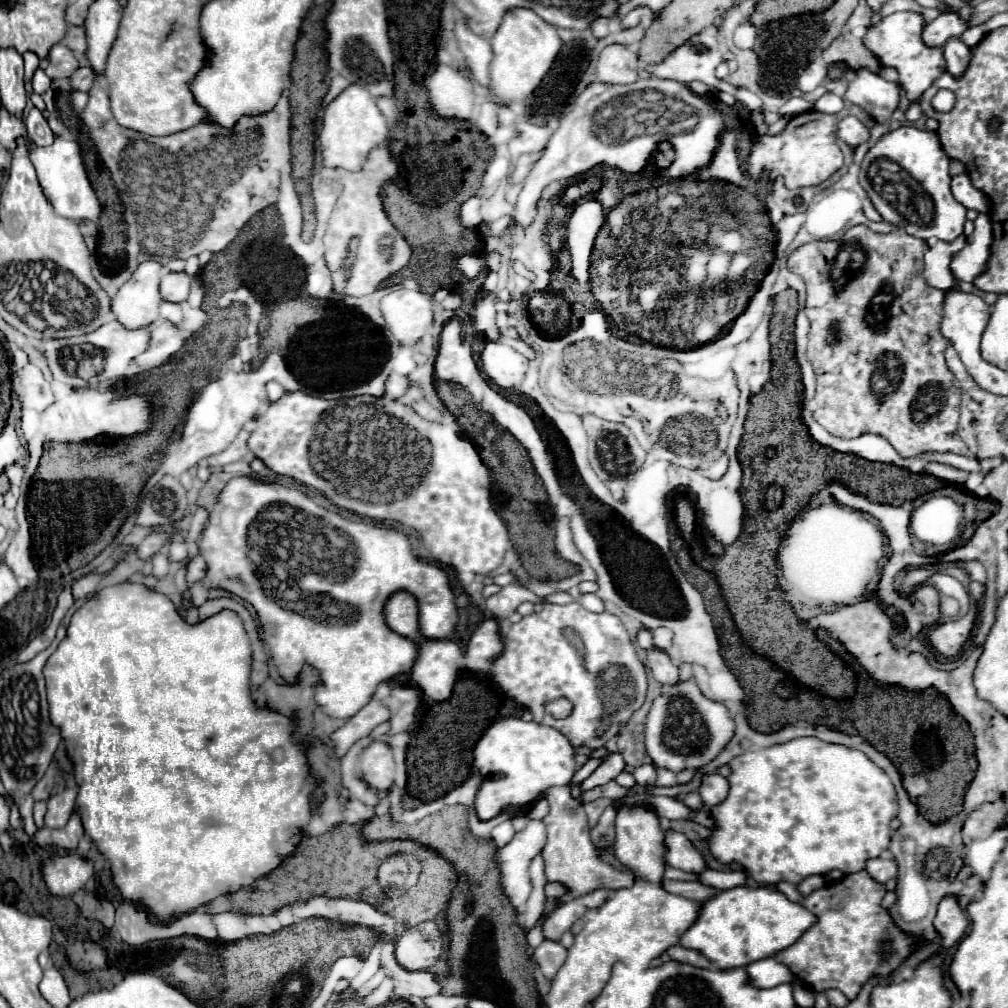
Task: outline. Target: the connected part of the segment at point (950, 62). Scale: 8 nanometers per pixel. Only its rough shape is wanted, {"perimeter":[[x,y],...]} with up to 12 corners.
{"perimeter":[[961,38],[943,44],[943,56],[953,76],[965,72],[969,48]]}

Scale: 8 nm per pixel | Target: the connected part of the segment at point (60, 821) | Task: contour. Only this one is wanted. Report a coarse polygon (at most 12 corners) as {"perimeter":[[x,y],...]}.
{"perimeter":[[77,786],[47,800],[45,826],[63,828],[73,812]]}

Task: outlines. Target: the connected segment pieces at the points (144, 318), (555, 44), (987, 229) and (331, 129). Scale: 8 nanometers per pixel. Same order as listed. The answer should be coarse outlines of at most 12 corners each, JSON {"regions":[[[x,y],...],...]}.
{"regions":[[[139,264],[111,300],[125,330],[159,316],[161,266]],[[511,8],[491,36],[493,92],[525,100],[557,54],[557,28]],[[977,218],[967,246],[951,258],[955,280],[973,282],[989,260],[993,230]],[[347,86],[317,138],[327,168],[361,170],[389,134],[373,96]]]}

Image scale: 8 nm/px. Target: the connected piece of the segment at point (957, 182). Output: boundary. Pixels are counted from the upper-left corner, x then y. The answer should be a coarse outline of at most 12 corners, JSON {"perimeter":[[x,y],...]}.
{"perimeter":[[967,174],[951,180],[951,192],[965,208],[989,212],[985,196]]}

